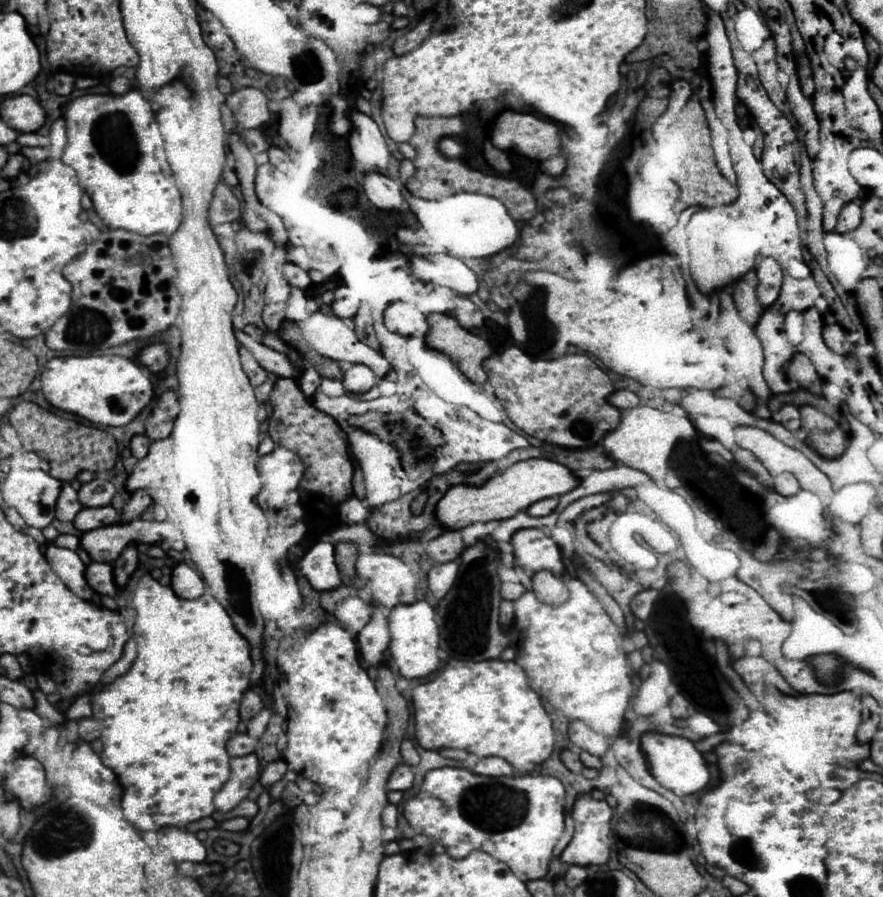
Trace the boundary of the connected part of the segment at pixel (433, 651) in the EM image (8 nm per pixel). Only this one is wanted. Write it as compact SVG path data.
M418 600L414 604L394 606L388 616L390 628L390 656L392 664L404 678L424 678L438 670L438 624L434 620L434 608L426 600Z

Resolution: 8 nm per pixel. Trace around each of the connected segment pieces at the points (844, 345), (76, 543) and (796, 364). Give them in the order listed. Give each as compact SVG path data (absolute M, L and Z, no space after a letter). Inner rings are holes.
M832 324L832 326L824 328L824 342L836 354L842 354L842 356L852 354L852 344L846 340L846 332L838 324Z
M60 534L56 540L54 540L56 546L62 546L62 548L70 548L70 550L78 550L80 548L80 538L78 536L72 536L72 534Z
M796 354L790 364L786 366L786 374L792 382L796 382L800 388L810 390L812 394L820 394L822 390L822 378L818 376L816 368L804 354Z

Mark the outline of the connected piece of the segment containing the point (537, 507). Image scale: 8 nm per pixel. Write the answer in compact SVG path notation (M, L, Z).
M544 498L540 502L534 502L526 512L530 516L548 516L550 512L554 512L556 506L558 506L558 498Z

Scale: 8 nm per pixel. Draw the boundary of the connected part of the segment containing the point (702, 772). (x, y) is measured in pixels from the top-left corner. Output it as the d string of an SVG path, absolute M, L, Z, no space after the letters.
M658 732L644 734L644 754L648 754L648 764L652 766L654 778L678 796L688 796L702 790L710 782L710 770L704 756L694 748L694 744L680 736L666 736Z

